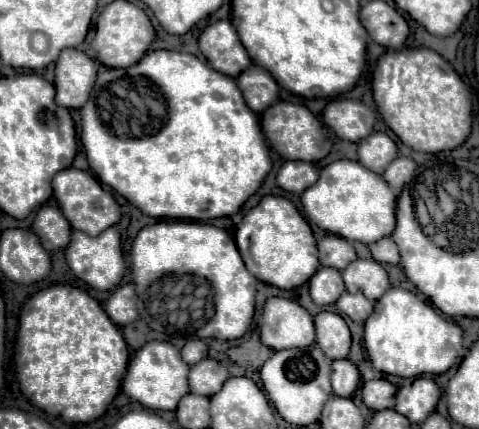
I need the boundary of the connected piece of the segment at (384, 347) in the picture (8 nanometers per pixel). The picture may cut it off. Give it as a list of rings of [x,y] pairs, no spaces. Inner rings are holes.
[[[389,288],[381,300],[375,302],[375,310],[365,322],[363,340],[377,370],[411,378],[421,374],[443,374],[455,365],[463,348],[463,330],[413,292]]]

